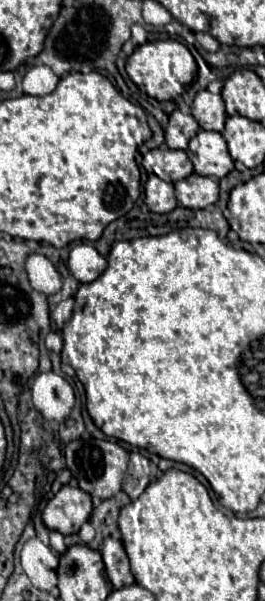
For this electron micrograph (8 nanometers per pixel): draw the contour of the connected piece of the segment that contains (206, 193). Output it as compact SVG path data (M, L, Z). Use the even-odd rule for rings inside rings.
M191 173L187 179L181 179L175 183L175 194L178 204L187 207L187 209L205 209L219 199L219 183L211 177Z

